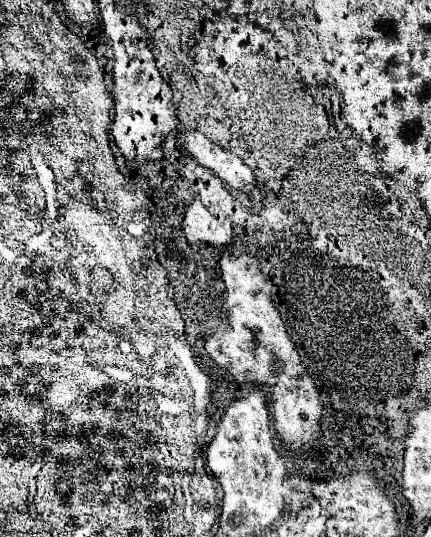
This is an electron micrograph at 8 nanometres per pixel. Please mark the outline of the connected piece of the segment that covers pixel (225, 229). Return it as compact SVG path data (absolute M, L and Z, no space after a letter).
M194 198L192 204L186 208L182 230L186 234L188 244L202 242L202 244L214 244L216 248L222 248L234 242L234 232L230 222L220 224L218 220L214 220L214 216L202 206L198 198Z

